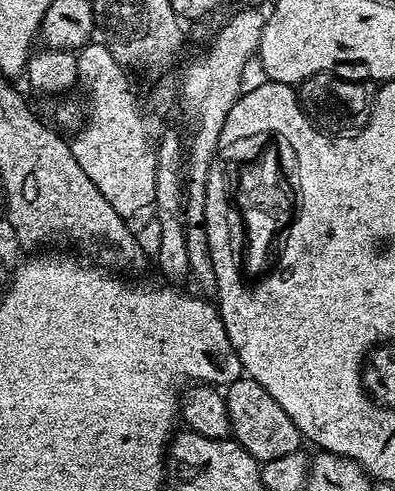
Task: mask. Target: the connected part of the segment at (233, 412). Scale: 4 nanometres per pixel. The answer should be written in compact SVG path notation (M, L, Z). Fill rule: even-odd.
M242 375L231 384L226 385L225 399L229 418L231 419L231 436L257 461L285 458L285 454L300 451L301 437L297 426L293 426L293 418L277 406L273 394L261 386L249 375Z

